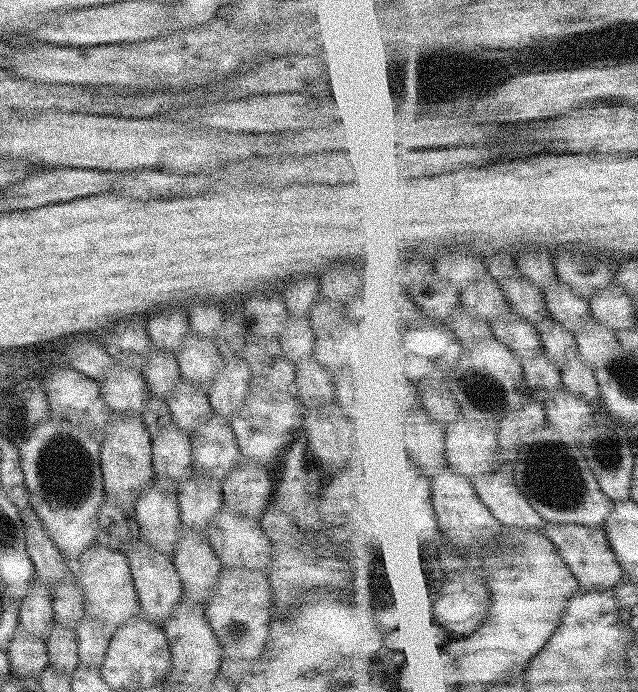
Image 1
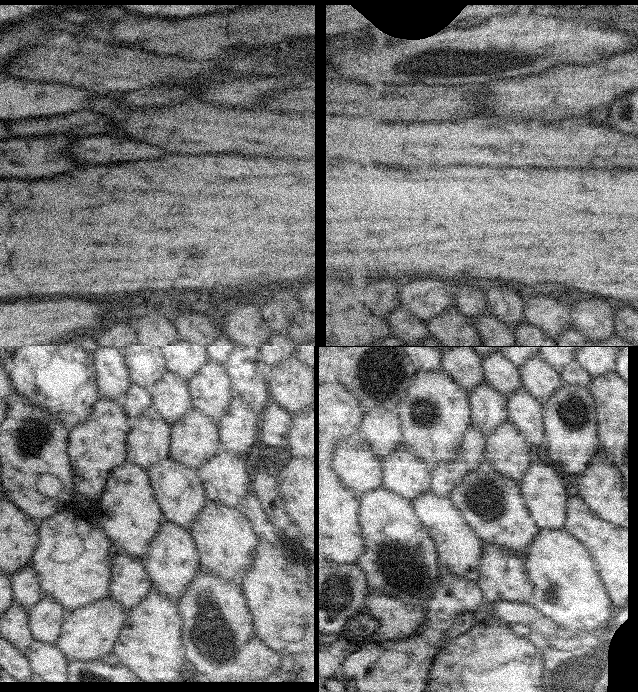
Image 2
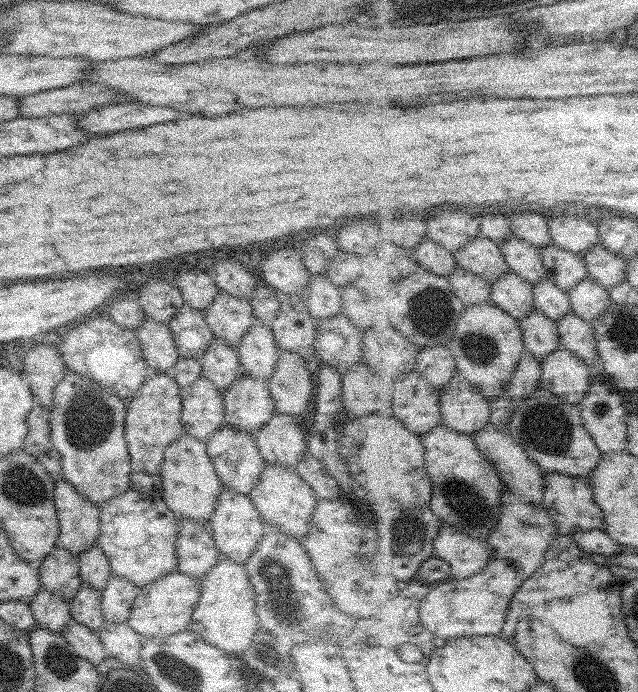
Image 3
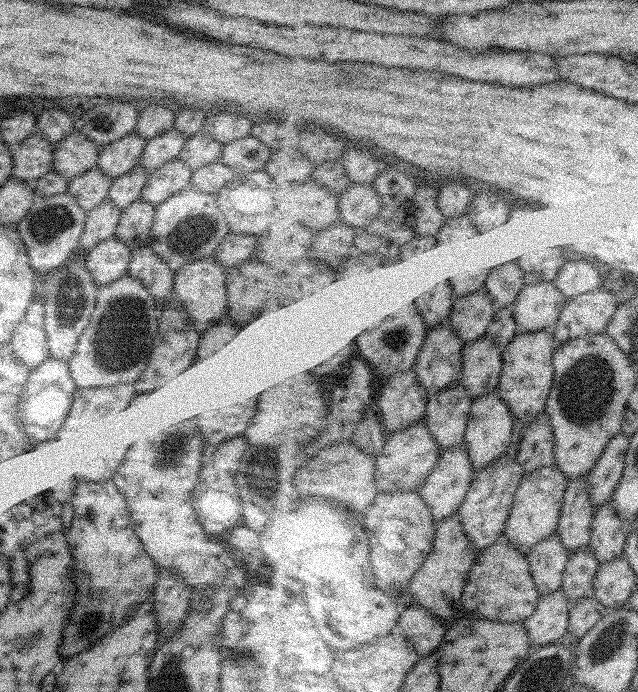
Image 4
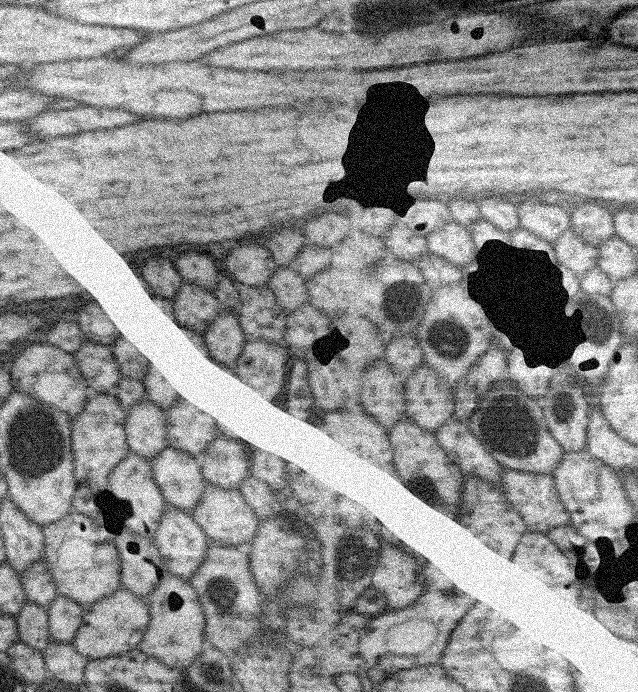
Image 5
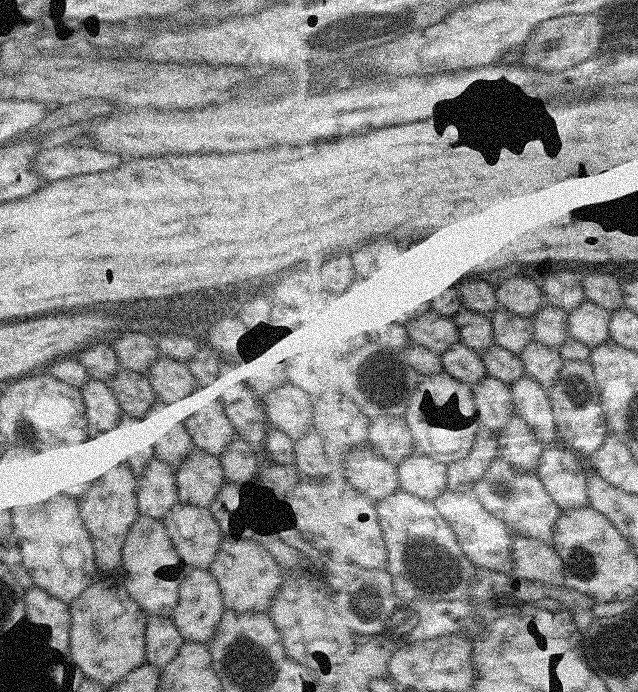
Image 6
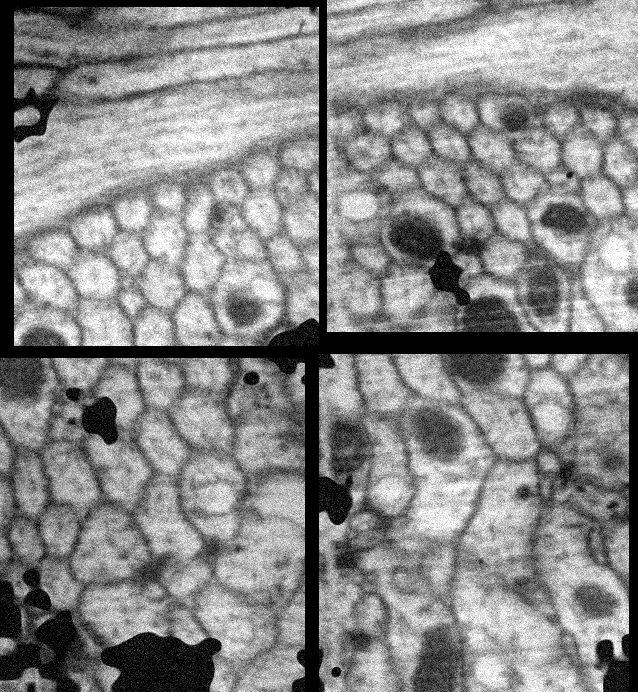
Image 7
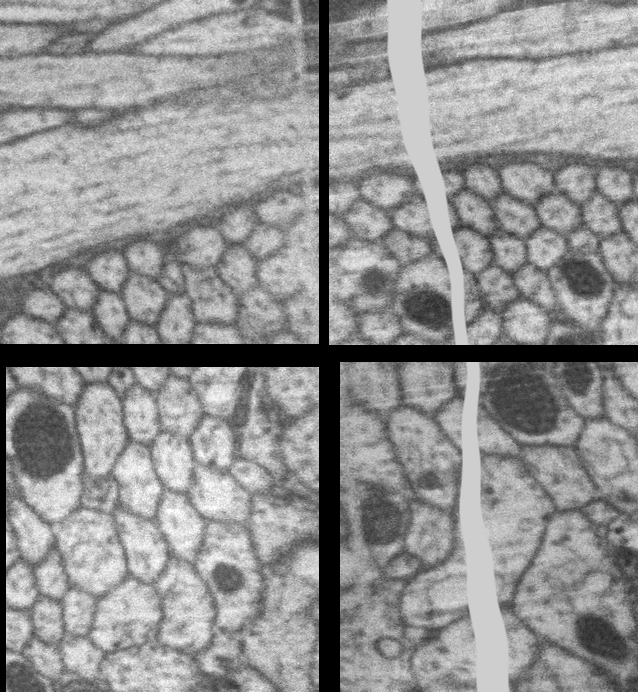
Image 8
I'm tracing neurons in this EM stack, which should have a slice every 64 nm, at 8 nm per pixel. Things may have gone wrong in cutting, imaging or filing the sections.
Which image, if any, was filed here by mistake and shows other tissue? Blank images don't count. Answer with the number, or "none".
none

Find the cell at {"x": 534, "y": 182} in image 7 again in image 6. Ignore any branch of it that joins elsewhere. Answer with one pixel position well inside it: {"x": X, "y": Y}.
{"x": 542, "y": 361}

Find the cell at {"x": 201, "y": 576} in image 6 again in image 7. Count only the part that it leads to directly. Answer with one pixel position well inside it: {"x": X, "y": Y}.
{"x": 167, "y": 450}

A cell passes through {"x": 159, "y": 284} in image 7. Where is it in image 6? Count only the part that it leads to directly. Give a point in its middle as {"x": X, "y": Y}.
{"x": 170, "y": 438}

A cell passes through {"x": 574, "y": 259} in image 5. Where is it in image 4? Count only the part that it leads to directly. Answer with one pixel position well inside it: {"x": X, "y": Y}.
{"x": 72, "y": 155}

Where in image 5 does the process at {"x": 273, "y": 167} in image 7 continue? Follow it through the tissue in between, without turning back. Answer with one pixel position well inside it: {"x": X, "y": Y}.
{"x": 284, "y": 245}

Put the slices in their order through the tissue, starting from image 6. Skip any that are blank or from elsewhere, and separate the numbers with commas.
6, 2, 3, 5, 8, 1, 4, 7

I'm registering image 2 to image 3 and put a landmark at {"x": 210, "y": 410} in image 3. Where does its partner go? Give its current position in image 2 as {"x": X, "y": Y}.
{"x": 156, "y": 434}

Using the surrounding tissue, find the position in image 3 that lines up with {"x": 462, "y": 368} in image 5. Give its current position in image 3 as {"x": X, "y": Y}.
{"x": 494, "y": 369}

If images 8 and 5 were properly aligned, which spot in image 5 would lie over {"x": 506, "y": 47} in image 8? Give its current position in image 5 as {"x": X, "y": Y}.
{"x": 523, "y": 82}

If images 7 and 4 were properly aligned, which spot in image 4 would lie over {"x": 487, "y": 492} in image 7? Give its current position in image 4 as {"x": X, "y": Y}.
{"x": 124, "y": 512}

